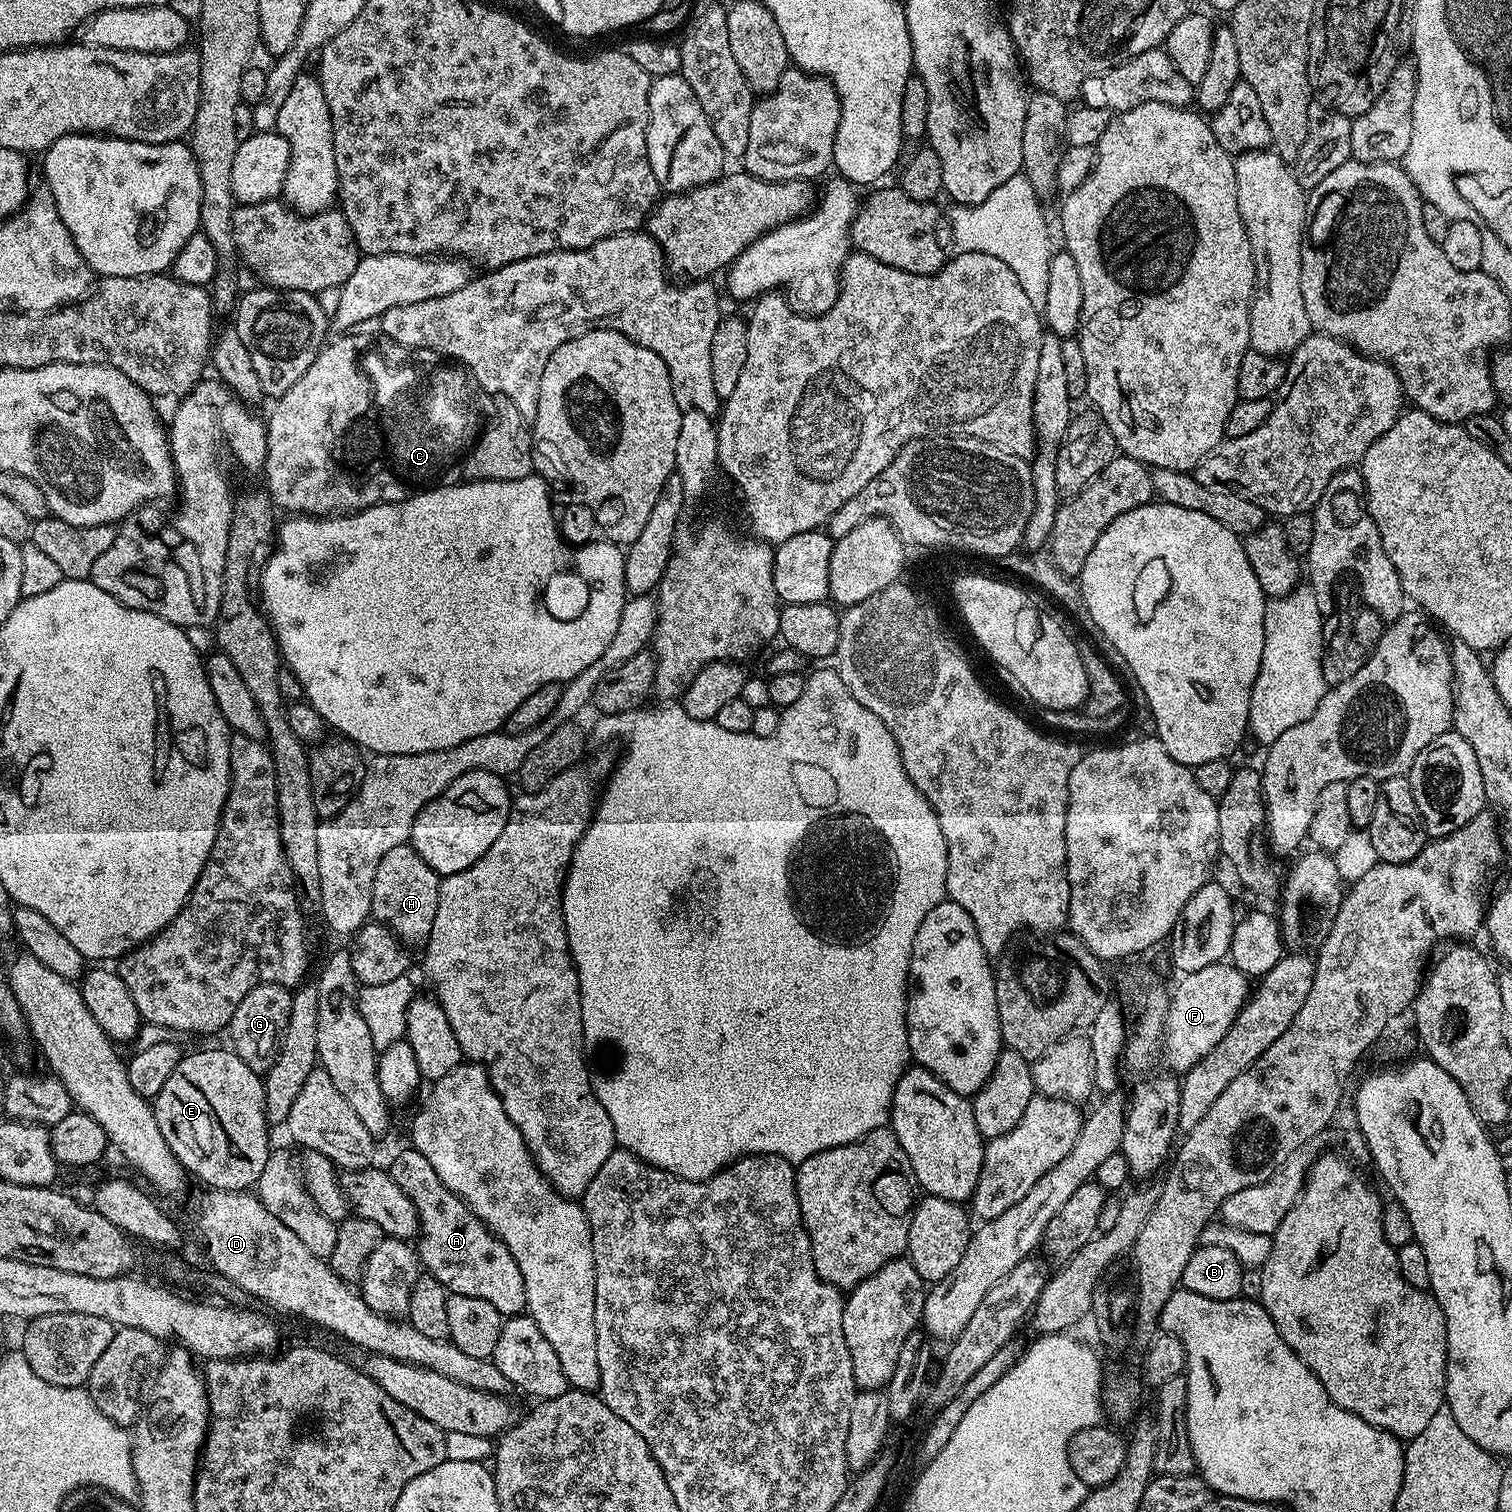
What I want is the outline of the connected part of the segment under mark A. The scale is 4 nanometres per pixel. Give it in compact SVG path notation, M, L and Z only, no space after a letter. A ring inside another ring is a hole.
M405 1146L392 1160L390 1171L394 1182L402 1186L402 1194L414 1202L418 1210L418 1255L423 1271L433 1276L449 1294L466 1298L482 1298L494 1310L507 1318L521 1315L527 1309L526 1286L514 1254L489 1230L479 1218L445 1186L442 1178L434 1174L434 1166L418 1154L418 1150Z

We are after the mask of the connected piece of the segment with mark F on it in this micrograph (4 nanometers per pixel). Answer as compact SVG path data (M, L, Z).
M1230 962L1202 966L1202 970L1185 972L1179 979L1176 989L1171 989L1168 1001L1168 1017L1164 1023L1162 1056L1165 1061L1168 1059L1169 1066L1173 1068L1169 1069L1173 1073L1183 1074L1190 1071L1206 1054L1210 1054L1210 1050L1214 1050L1214 1046L1218 1046L1218 1042L1222 1042L1222 1038L1226 1038L1226 1030L1230 1030L1234 1018L1248 1001L1250 980L1249 977L1243 976Z

